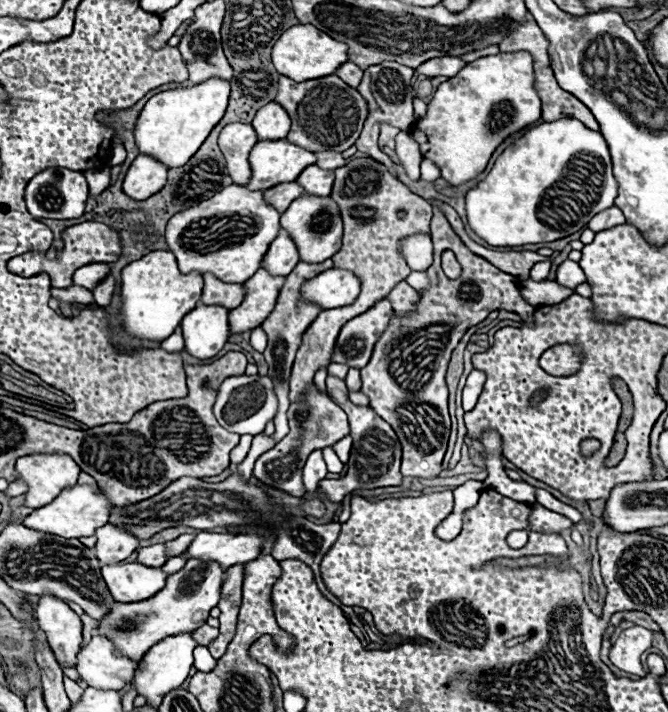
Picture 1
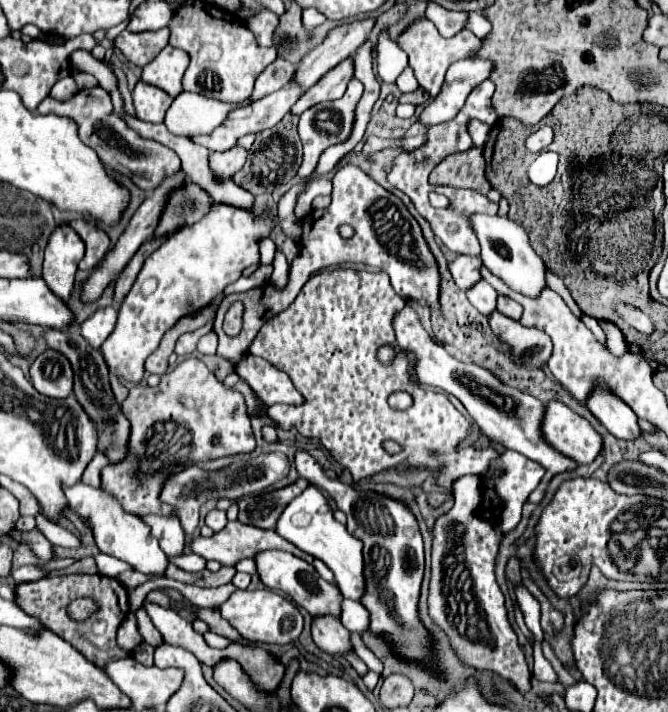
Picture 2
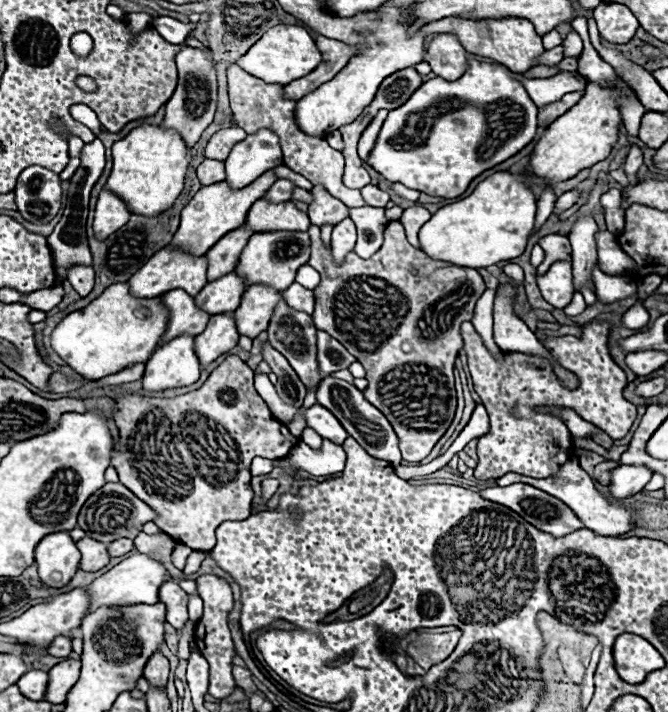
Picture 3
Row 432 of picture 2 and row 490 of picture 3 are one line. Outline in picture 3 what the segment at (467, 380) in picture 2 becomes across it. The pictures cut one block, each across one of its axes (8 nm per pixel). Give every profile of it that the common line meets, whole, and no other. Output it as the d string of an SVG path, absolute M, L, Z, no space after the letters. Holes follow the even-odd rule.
M510 484L510 486L492 486L492 488L484 488L482 492L482 498L490 500L490 502L496 502L496 504L502 504L510 510L514 510L516 514L520 514L526 522L530 522L532 526L536 526L538 530L546 532L546 534L552 534L554 538L562 538L566 534L572 534L582 526L582 522L578 520L576 514L572 514L572 510L560 502L558 498L554 496L548 496L546 492L530 486L530 484Z

